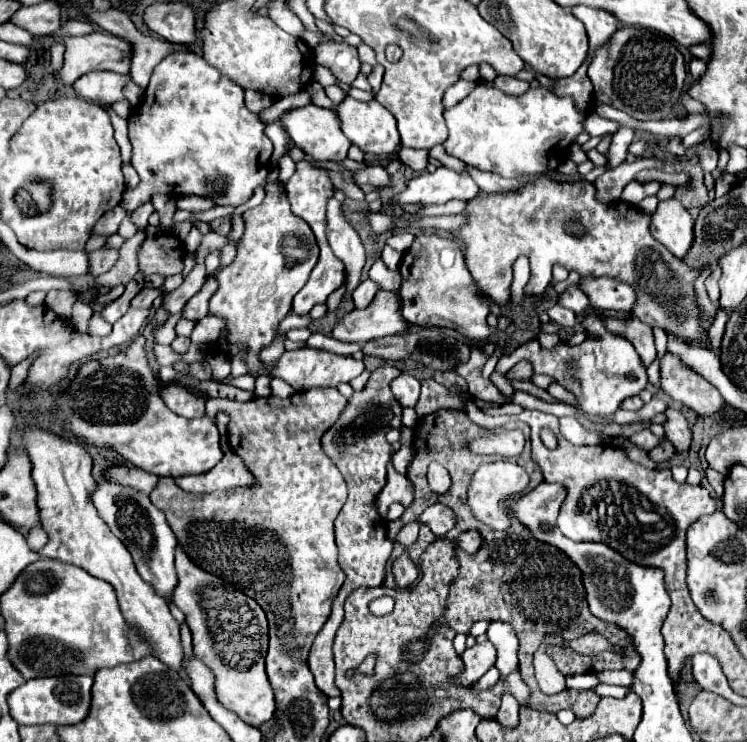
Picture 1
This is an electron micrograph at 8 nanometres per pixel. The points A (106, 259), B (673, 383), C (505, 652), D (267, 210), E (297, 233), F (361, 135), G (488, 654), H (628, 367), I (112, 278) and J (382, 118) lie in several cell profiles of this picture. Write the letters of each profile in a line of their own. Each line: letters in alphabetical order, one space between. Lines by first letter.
A
B
C
D E
F J
G
H
I

